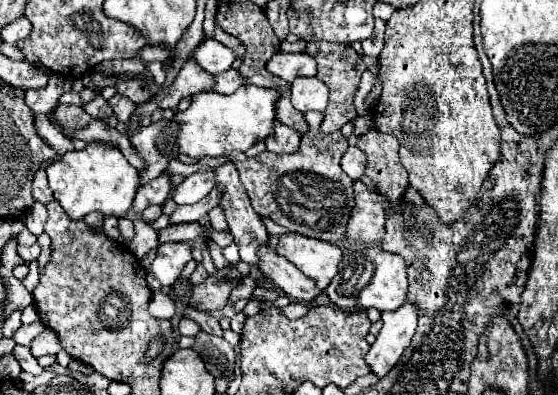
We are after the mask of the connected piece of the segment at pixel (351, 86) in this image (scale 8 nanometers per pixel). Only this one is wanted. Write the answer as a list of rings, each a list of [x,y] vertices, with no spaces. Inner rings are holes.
[[[310,42],[306,52],[318,62],[318,78],[330,90],[330,102],[328,102],[328,108],[324,112],[324,120],[322,120],[322,126],[320,126],[320,130],[324,134],[330,134],[330,132],[340,130],[352,118],[352,112],[350,112],[352,98],[354,98],[354,92],[358,90],[358,82],[360,82],[362,72],[366,70],[366,64],[362,62],[362,58],[358,58],[358,54],[354,52],[352,46],[344,46],[344,44]]]

